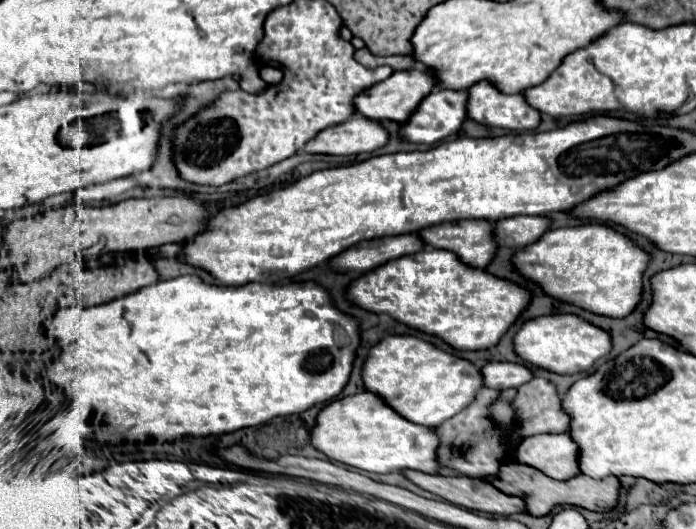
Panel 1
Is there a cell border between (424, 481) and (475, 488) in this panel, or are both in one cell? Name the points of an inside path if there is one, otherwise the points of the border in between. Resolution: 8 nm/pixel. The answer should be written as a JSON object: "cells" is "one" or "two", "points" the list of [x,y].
{"cells":"one","points":[[452,489]]}

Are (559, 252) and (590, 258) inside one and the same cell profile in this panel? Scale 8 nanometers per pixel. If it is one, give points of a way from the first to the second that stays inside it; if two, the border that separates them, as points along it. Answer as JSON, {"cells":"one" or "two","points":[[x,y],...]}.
{"cells":"one","points":[[575,247]]}

